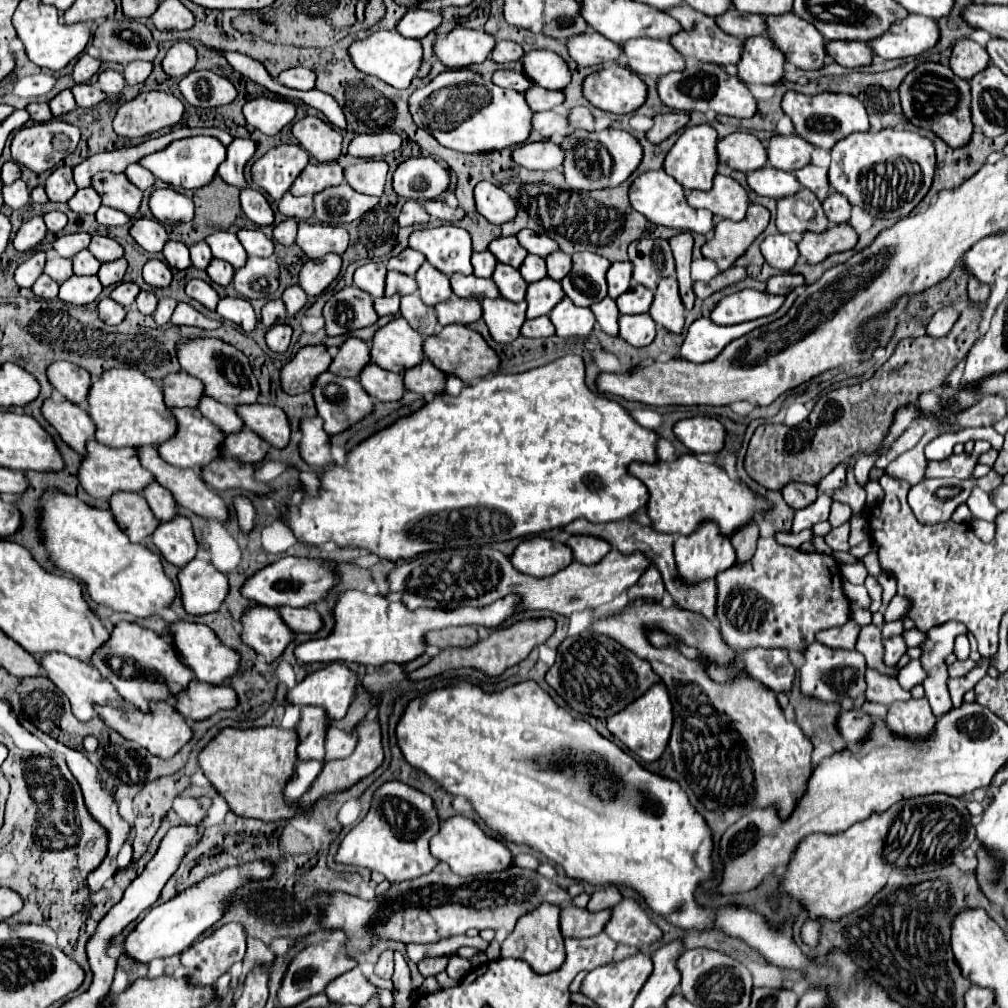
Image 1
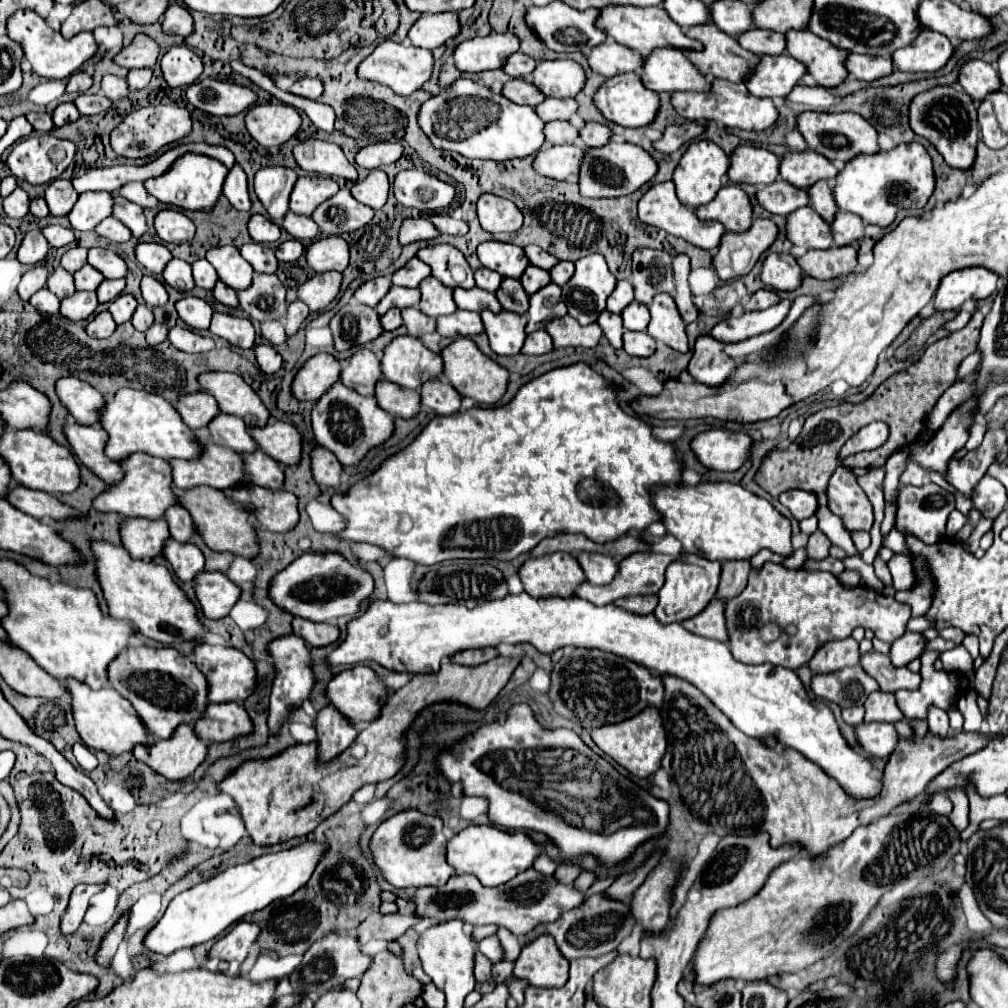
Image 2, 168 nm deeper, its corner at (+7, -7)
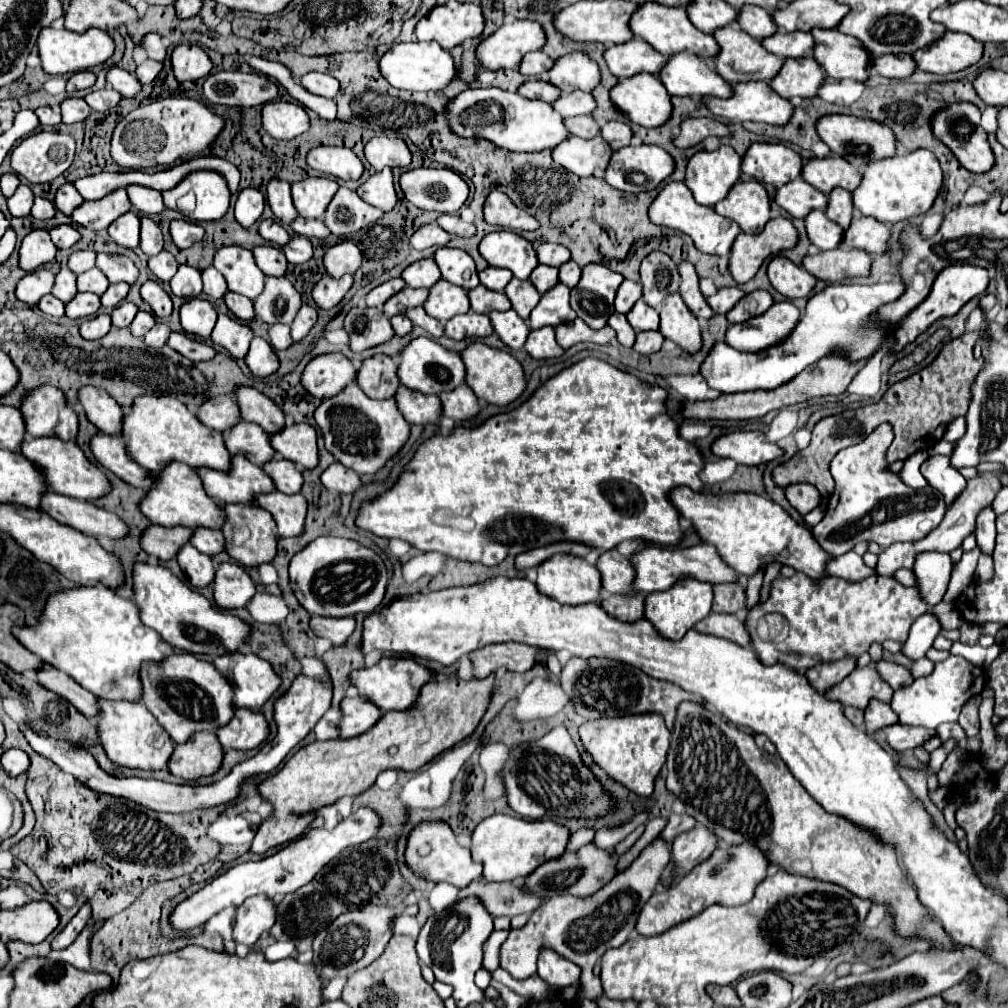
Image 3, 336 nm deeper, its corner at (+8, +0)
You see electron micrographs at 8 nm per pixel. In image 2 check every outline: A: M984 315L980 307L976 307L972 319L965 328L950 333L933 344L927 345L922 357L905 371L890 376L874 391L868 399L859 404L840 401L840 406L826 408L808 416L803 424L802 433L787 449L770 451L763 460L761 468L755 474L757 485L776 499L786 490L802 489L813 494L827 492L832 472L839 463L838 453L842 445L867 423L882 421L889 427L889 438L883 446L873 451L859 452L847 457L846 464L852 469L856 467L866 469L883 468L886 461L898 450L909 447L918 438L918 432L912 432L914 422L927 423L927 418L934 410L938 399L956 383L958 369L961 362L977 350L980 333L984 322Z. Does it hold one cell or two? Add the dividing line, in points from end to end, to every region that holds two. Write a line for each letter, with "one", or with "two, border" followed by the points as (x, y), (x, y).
A: one

